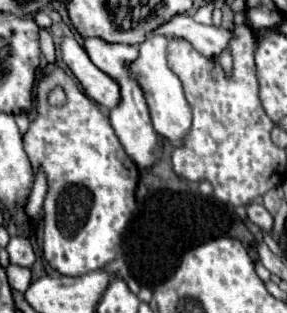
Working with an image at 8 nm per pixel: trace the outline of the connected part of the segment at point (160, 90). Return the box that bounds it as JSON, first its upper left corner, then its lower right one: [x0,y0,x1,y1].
[129,36,191,146]

